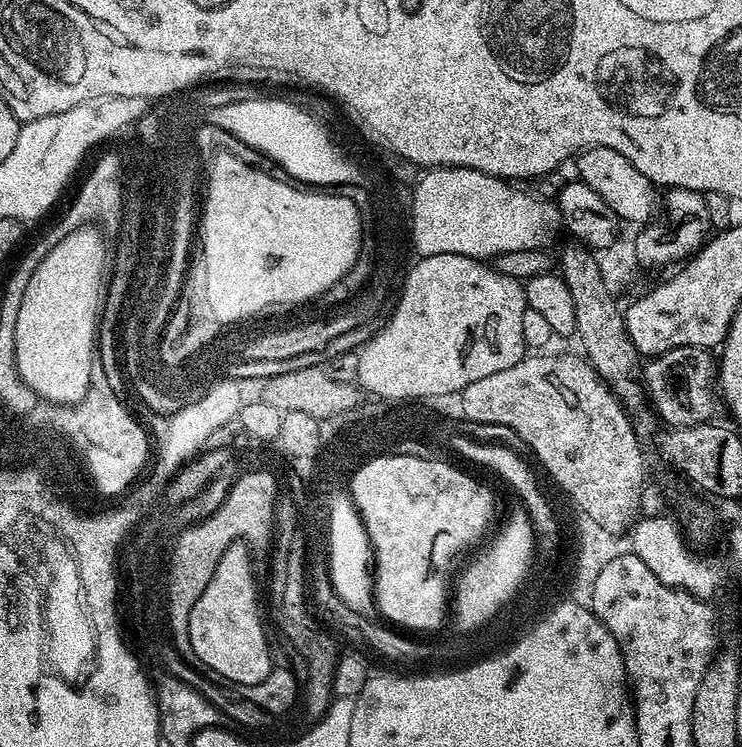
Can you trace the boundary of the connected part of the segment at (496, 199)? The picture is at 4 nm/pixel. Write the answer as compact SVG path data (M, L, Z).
M429 168L415 181L412 202L416 205L416 229L411 232L410 243L420 256L458 254L477 258L495 258L510 250L544 248L552 231L558 228L558 208L555 203L535 200L519 192L515 183L501 180L469 168Z

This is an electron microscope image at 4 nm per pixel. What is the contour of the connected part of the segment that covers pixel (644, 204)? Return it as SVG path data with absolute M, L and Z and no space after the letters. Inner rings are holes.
M586 148L575 157L575 164L578 179L590 186L590 190L594 190L594 194L598 194L598 198L602 198L602 202L606 202L606 206L610 206L621 221L628 223L629 220L635 226L647 225L661 207L662 196L657 185L652 184L650 178L646 178L646 174L642 174L636 163L623 152L609 148Z

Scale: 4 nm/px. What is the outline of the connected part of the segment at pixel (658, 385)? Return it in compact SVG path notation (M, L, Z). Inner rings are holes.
M675 348L665 352L663 356L653 356L643 365L642 379L646 389L647 399L657 417L664 420L665 425L673 428L692 427L695 424L706 423L713 419L716 407L721 407L722 400L718 395L718 364L707 348Z

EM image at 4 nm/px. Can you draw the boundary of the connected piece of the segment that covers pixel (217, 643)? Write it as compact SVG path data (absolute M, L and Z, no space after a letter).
M240 552L223 556L188 619L190 646L196 660L237 686L262 682L274 666L268 636L260 621L260 604L255 600L256 580L252 577L252 568L254 562Z

